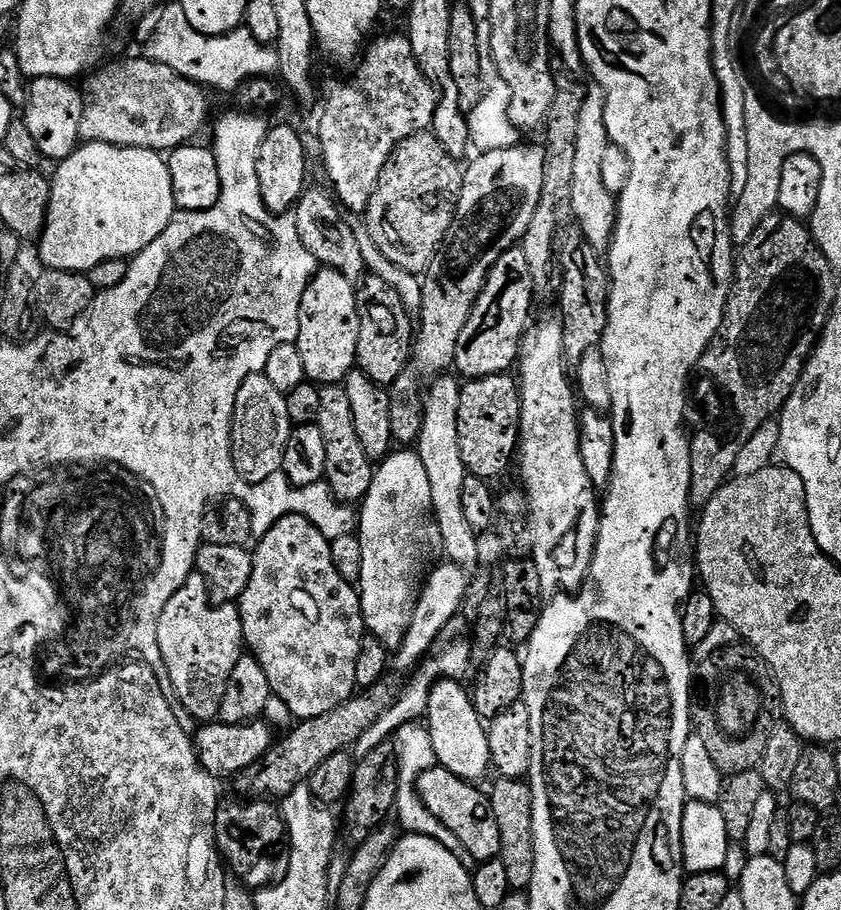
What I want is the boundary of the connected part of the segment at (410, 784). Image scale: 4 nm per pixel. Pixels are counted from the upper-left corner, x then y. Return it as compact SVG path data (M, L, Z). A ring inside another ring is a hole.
M420 722L408 723L402 726L394 735L394 743L397 747L397 756L399 758L399 786L396 791L395 816L398 816L397 825L409 835L424 836L434 838L440 845L445 846L446 850L458 858L465 869L473 871L476 861L473 855L462 846L462 842L455 837L454 833L446 825L438 822L437 818L431 812L429 805L418 796L416 784L428 770L437 765L438 758L434 754L432 739L427 727Z

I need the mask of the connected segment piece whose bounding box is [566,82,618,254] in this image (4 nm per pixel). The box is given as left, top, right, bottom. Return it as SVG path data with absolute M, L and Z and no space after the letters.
M592 82L589 83L589 88L587 92L583 93L582 99L580 101L580 113L578 114L578 138L576 139L576 145L574 146L574 178L572 179L572 186L568 189L566 196L567 199L570 201L570 208L572 204L572 212L576 215L575 223L581 230L581 234L584 235L584 240L588 243L597 254L603 253L605 249L607 249L608 245L612 243L612 235L614 234L614 230L616 229L616 206L618 203L617 197L612 193L610 190L606 188L604 181L602 180L602 158L605 157L606 150L610 145L610 137L608 135L608 125L606 123L607 116L606 116L606 98L608 97L607 91L599 82Z

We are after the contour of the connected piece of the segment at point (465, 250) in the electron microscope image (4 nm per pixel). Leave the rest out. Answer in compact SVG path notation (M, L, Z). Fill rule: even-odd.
M519 142L512 148L481 152L466 168L452 229L422 276L424 293L418 313L418 331L414 336L411 370L404 371L390 386L390 426L397 445L412 446L419 441L426 395L425 385L420 385L420 376L436 378L455 365L456 340L470 318L494 262L498 262L504 252L517 247L526 230L530 230L530 222L540 209L540 197L544 194L545 155L543 147Z

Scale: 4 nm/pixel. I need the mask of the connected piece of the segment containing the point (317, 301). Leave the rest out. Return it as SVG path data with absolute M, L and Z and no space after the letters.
M321 267L302 294L300 333L297 350L302 354L304 375L316 386L343 385L357 367L356 351L360 337L360 305L356 302L357 289L333 268Z

